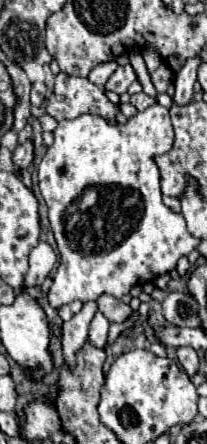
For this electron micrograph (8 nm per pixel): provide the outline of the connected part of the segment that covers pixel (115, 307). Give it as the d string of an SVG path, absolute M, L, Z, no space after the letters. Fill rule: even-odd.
M104 294L96 300L96 304L98 304L98 312L102 312L108 318L108 322L124 322L130 316L130 306L114 296Z

